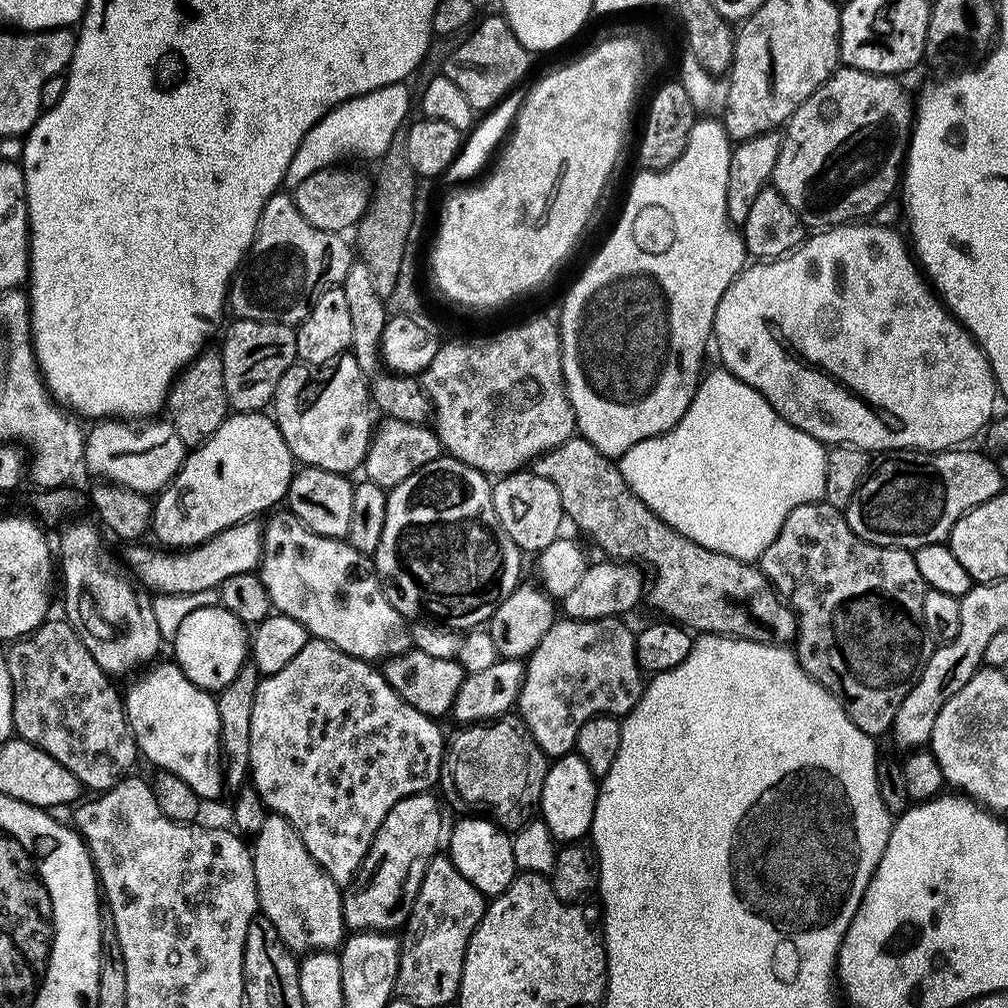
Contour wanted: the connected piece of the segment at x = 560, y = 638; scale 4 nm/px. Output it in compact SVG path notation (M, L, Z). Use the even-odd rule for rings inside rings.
M604 616L600 620L570 620L567 618L556 618L550 628L546 630L545 637L538 642L538 646L533 650L532 654L527 657L524 667L524 678L521 682L520 695L516 699L516 708L523 723L528 729L528 733L536 741L536 745L544 751L545 756L549 758L559 758L569 755L576 747L576 735L578 730L582 730L582 726L595 716L610 716L613 718L623 718L636 707L636 703L642 695L642 673L640 664L636 660L636 637L633 629L628 629L623 624L623 619L614 616Z

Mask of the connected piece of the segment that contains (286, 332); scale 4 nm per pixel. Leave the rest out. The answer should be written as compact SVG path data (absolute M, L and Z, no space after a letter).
M239 318L233 321L224 332L224 345L218 348L228 405L237 412L261 411L273 399L282 374L297 363L296 334L287 324L263 324Z

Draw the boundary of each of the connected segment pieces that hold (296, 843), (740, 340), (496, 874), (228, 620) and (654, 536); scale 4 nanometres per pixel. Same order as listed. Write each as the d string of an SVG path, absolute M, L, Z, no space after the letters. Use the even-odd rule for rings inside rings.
M269 813L260 820L260 828L252 842L252 861L256 884L257 903L261 913L270 918L279 936L296 954L311 951L327 951L339 947L346 936L344 926L344 904L341 885L336 884L329 874L306 850L301 836L293 824L282 815Z
M849 222L838 224L835 227L825 227L823 230L817 231L817 236L809 235L804 243L788 255L780 257L778 260L769 260L767 262L756 262L745 267L744 271L736 277L735 282L728 287L726 294L722 294L722 298L718 302L718 310L714 314L714 322L712 323L712 335L714 337L714 348L720 351L720 360L723 367L732 376L736 376L743 384L750 386L754 390L758 390L766 398L766 402L770 402L772 409L780 415L783 420L790 422L798 430L802 430L806 434L810 434L814 439L819 440L825 446L851 446L859 448L869 454L888 454L893 450L919 450L925 454L944 454L947 448L952 448L955 444L960 444L963 440L968 440L971 436L976 436L987 429L990 421L993 419L992 411L996 408L996 400L998 401L998 389L996 387L996 376L992 372L992 367L988 361L988 356L980 349L980 345L973 340L967 328L944 307L943 303L938 299L935 291L930 287L927 279L922 275L921 269L918 267L917 261L914 259L913 253L910 251L909 245L896 232L891 232L888 228L883 228L880 224L864 224L868 222Z
M475 814L465 817L465 820L458 821L453 828L451 825L450 835L446 840L446 855L454 862L458 874L462 874L462 878L466 878L466 882L470 882L470 886L477 888L485 898L502 894L518 875L512 836L485 817Z
M223 606L199 607L186 614L178 626L170 647L176 651L174 662L184 671L186 678L205 690L224 690L236 680L244 656L250 652L250 636L246 625Z
M573 438L562 442L557 448L550 449L537 456L530 464L531 471L537 472L542 478L554 482L558 486L558 494L562 498L564 515L569 521L573 520L588 536L593 536L616 562L636 562L639 556L644 556L646 563L652 567L653 580L650 580L650 596L652 604L660 612L665 612L669 621L675 622L685 629L703 634L715 632L717 634L732 634L737 630L736 620L745 637L760 638L765 634L763 620L776 619L778 623L789 623L790 608L775 591L769 590L769 581L759 567L751 563L730 558L730 554L711 552L698 546L692 540L679 536L673 528L662 523L651 510L640 501L630 490L630 486L622 478L619 467L609 457L601 454L583 438Z

